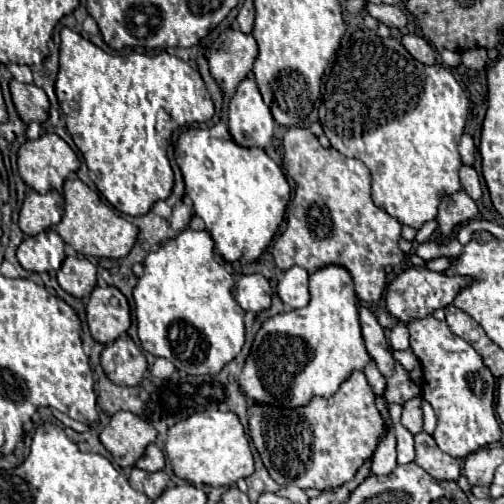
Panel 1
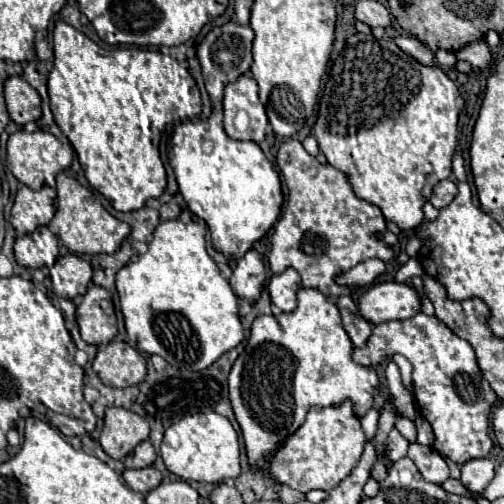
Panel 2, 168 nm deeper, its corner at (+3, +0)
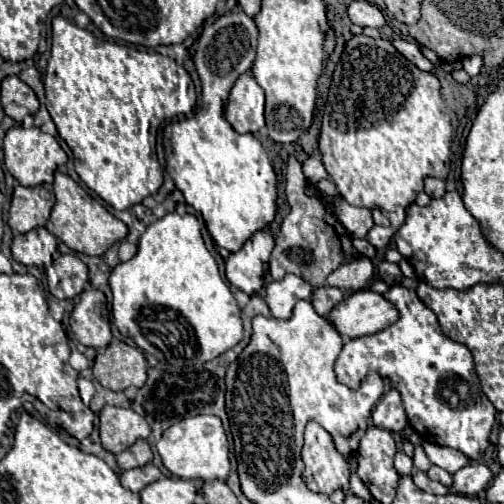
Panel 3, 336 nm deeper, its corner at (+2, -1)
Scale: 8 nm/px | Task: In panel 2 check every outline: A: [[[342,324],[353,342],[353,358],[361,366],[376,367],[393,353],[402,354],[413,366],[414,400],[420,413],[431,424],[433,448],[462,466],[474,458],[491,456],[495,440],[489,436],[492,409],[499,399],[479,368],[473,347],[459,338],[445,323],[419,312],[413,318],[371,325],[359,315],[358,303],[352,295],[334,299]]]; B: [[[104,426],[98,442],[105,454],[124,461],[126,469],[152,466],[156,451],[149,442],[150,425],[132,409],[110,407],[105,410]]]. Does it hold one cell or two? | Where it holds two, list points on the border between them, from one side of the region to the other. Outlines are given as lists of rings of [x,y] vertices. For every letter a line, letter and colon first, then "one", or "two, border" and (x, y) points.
A: two, border (372, 325), (366, 343), (362, 347), (354, 347)
B: two, border (148, 439), (141, 441), (124, 458), (124, 461)

